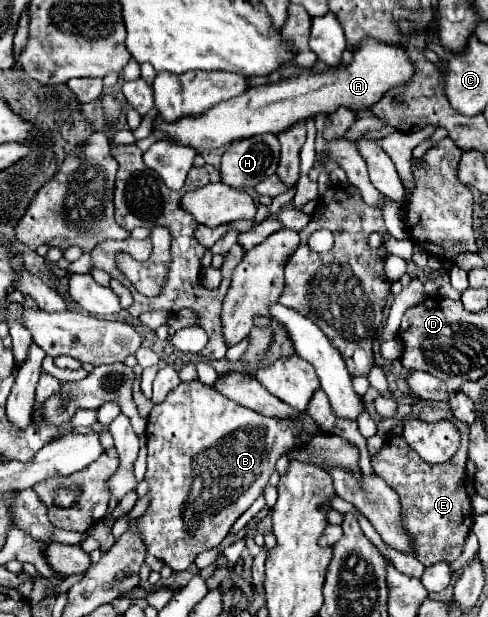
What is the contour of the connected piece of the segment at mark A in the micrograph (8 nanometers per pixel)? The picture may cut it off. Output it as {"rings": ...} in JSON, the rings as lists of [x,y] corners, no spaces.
{"rings":[[[364,39],[356,53],[354,59],[348,67],[340,65],[338,69],[314,73],[314,71],[304,71],[296,77],[284,77],[284,79],[274,79],[264,85],[250,87],[244,95],[222,101],[220,105],[214,105],[200,117],[184,117],[176,123],[162,123],[158,121],[154,129],[166,131],[170,139],[190,145],[196,151],[206,151],[206,149],[216,149],[226,143],[254,137],[260,133],[278,133],[288,129],[300,119],[314,117],[318,113],[332,113],[340,105],[348,109],[368,109],[372,103],[376,103],[390,87],[398,83],[406,83],[412,75],[412,63],[400,49],[400,45],[388,45],[376,39]]]}

